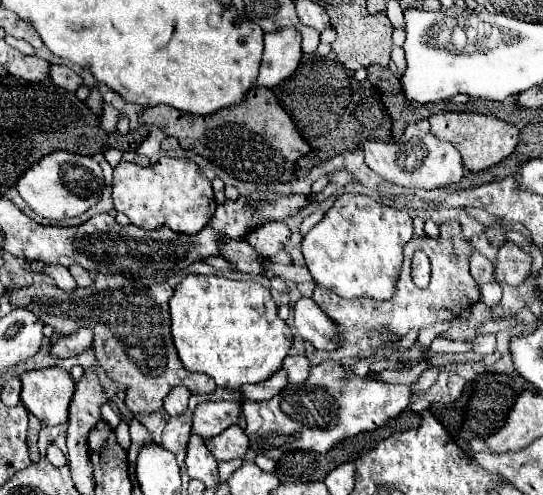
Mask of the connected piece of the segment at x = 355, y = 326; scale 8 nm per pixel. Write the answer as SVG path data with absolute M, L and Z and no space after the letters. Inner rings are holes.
M445 222L439 226L441 228L441 238L413 238L411 242L405 244L403 248L403 268L397 280L397 288L395 288L395 296L391 300L373 300L373 298L341 298L335 292L317 286L313 300L327 312L327 316L331 316L331 320L335 320L339 324L339 332L369 332L377 326L383 326L383 330L393 332L397 336L405 336L405 332L409 332L411 328L425 328L425 326L433 326L441 320L451 320L455 316L455 310L459 310L461 306L469 306L473 302L479 300L479 286L473 280L473 276L469 274L469 254L473 250L473 246L463 240L461 236L461 226L457 222ZM415 250L423 250L429 260L431 260L431 282L427 288L417 288L411 280L411 254Z

